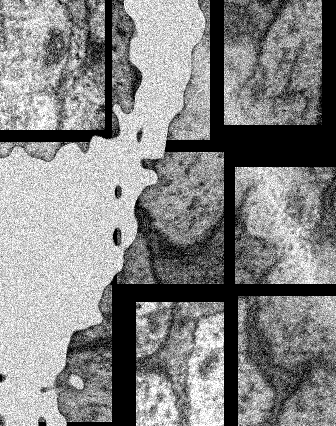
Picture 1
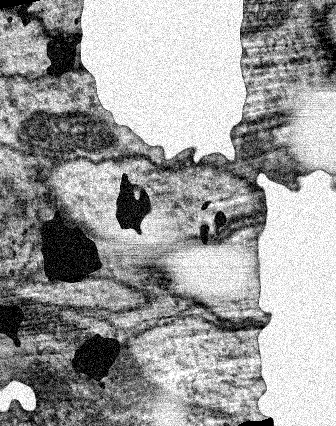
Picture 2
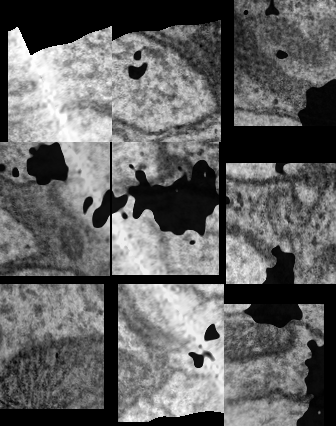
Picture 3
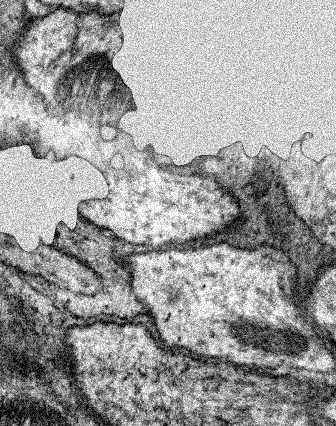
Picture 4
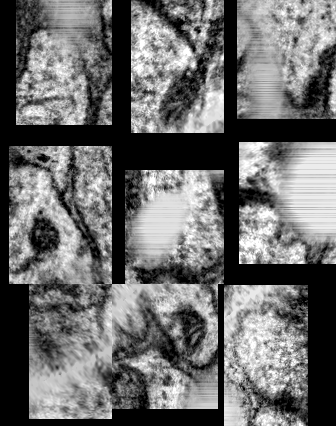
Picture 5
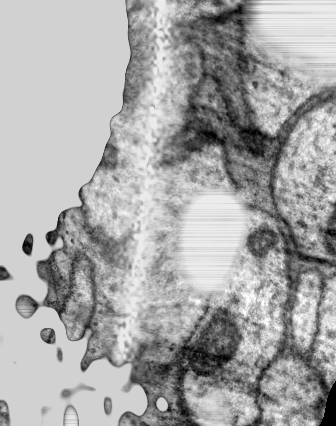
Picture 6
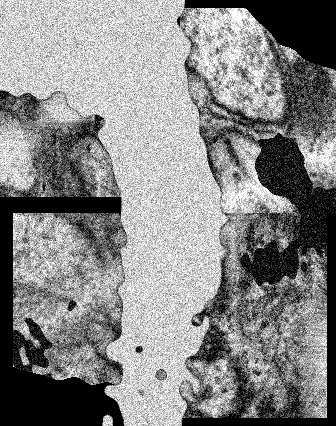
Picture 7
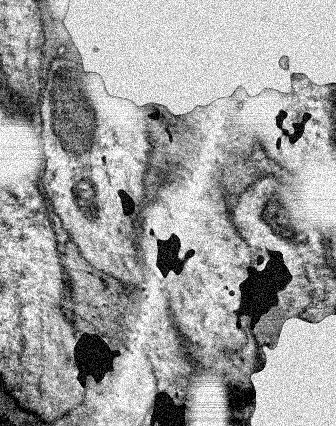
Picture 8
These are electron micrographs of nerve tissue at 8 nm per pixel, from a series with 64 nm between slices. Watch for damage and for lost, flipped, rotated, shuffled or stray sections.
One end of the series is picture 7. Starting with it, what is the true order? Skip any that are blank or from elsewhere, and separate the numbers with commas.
7, 3, 2, 4, 6, 5, 8, 1

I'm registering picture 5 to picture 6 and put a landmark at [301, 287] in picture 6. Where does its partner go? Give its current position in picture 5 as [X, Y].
[140, 322]

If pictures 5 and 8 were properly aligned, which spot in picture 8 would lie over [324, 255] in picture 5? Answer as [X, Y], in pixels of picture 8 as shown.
[42, 28]

